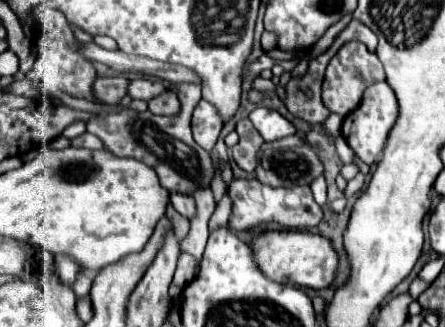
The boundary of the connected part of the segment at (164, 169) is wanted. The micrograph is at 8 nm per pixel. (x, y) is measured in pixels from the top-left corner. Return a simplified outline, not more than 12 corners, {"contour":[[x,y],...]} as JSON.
{"contour":[[185,83],[173,117],[97,115],[87,131],[113,155],[149,165],[169,193],[193,195],[217,173],[191,135],[201,95]]}

